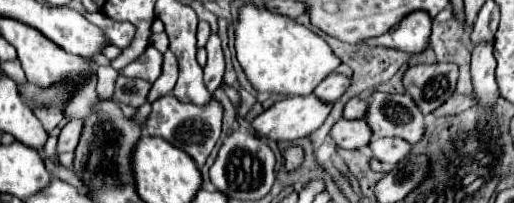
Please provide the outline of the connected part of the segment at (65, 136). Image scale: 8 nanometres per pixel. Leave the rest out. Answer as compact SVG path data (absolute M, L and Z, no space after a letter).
M73 120L73 122L67 122L63 128L61 128L61 134L59 134L59 140L57 140L57 156L63 154L63 152L73 152L77 142L79 142L79 136L81 136L81 120Z

